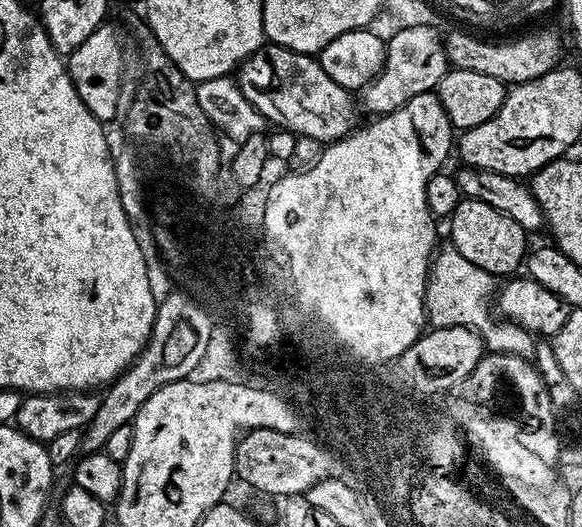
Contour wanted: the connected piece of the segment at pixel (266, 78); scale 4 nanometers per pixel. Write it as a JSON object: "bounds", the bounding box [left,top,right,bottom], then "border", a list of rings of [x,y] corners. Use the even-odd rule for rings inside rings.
{"bounds":[238,43,357,142],"border":[[[265,43],[254,55],[248,57],[238,69],[238,83],[242,94],[264,116],[265,121],[272,120],[277,129],[296,133],[297,137],[309,136],[321,142],[341,140],[357,127],[356,104],[352,101],[353,93],[347,88],[338,86],[322,70],[319,59],[307,52],[291,52],[280,44]]]}

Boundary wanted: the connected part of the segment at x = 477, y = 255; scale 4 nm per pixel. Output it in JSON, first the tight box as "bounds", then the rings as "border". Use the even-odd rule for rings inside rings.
{"bounds":[450,199,529,278],"border":[[[461,199],[459,206],[453,210],[450,223],[452,223],[451,247],[474,262],[474,266],[482,266],[494,278],[508,278],[513,275],[516,267],[523,265],[526,253],[529,251],[529,237],[524,228],[514,222],[514,218],[506,218],[506,214],[498,214],[494,206],[486,206],[486,202]],[[528,239],[528,240],[527,240]]]}

